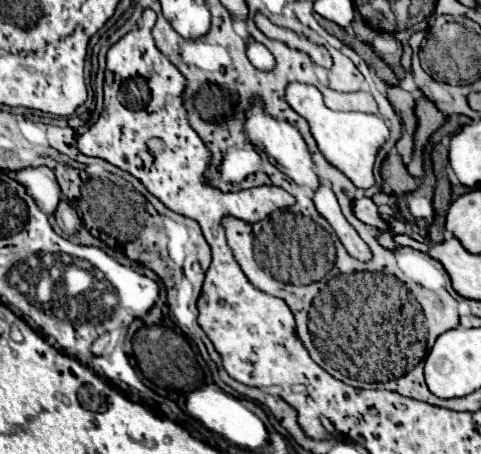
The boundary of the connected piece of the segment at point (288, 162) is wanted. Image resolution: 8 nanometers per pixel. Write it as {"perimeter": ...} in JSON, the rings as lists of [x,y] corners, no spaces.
{"perimeter":[[[252,104],[250,110],[248,110],[248,116],[246,116],[246,136],[248,136],[248,140],[252,144],[256,144],[258,148],[262,148],[266,152],[268,160],[280,172],[284,172],[288,178],[292,178],[298,186],[306,186],[310,190],[318,190],[320,178],[314,172],[314,162],[312,162],[310,150],[308,150],[304,138],[300,136],[300,132],[294,126],[290,126],[284,120],[276,120],[272,116],[264,114],[262,108],[260,108],[260,104]]]}

